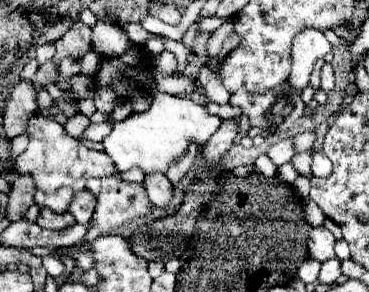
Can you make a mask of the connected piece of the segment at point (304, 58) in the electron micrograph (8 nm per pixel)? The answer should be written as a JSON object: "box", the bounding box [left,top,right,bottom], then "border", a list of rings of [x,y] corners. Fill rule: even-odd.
{"box":[289,29,333,91],"border":[[[309,29],[305,33],[299,33],[293,43],[293,69],[289,85],[297,91],[303,91],[309,85],[309,75],[315,67],[315,61],[331,51],[333,47],[321,31]]]}

